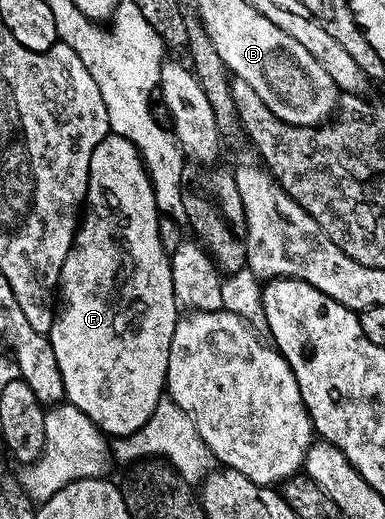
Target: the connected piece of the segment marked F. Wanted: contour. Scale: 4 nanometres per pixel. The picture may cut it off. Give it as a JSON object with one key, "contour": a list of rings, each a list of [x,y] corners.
{"contour":[[[109,132],[98,147],[94,147],[94,155],[90,155],[90,171],[88,172],[88,195],[86,208],[78,222],[76,238],[72,240],[70,251],[62,263],[60,283],[58,286],[58,312],[52,322],[51,331],[46,334],[54,347],[54,359],[58,359],[58,371],[62,371],[62,383],[67,404],[78,407],[100,428],[101,433],[109,438],[125,437],[141,429],[150,419],[154,407],[165,396],[166,371],[170,359],[170,339],[174,335],[174,327],[178,320],[178,308],[174,297],[174,284],[171,279],[171,263],[169,250],[164,250],[164,241],[160,238],[161,214],[156,208],[152,182],[148,180],[148,171],[140,160],[140,153],[125,137]]]}

